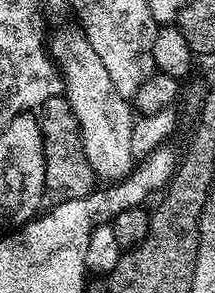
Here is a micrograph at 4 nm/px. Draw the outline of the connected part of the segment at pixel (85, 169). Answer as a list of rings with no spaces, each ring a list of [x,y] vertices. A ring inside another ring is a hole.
[[[58,94],[47,99],[43,107],[39,108],[38,118],[44,142],[45,192],[49,196],[57,195],[55,198],[60,201],[86,197],[97,186],[98,176],[92,172],[90,161],[86,161],[80,126],[70,109],[67,98],[63,94]]]

